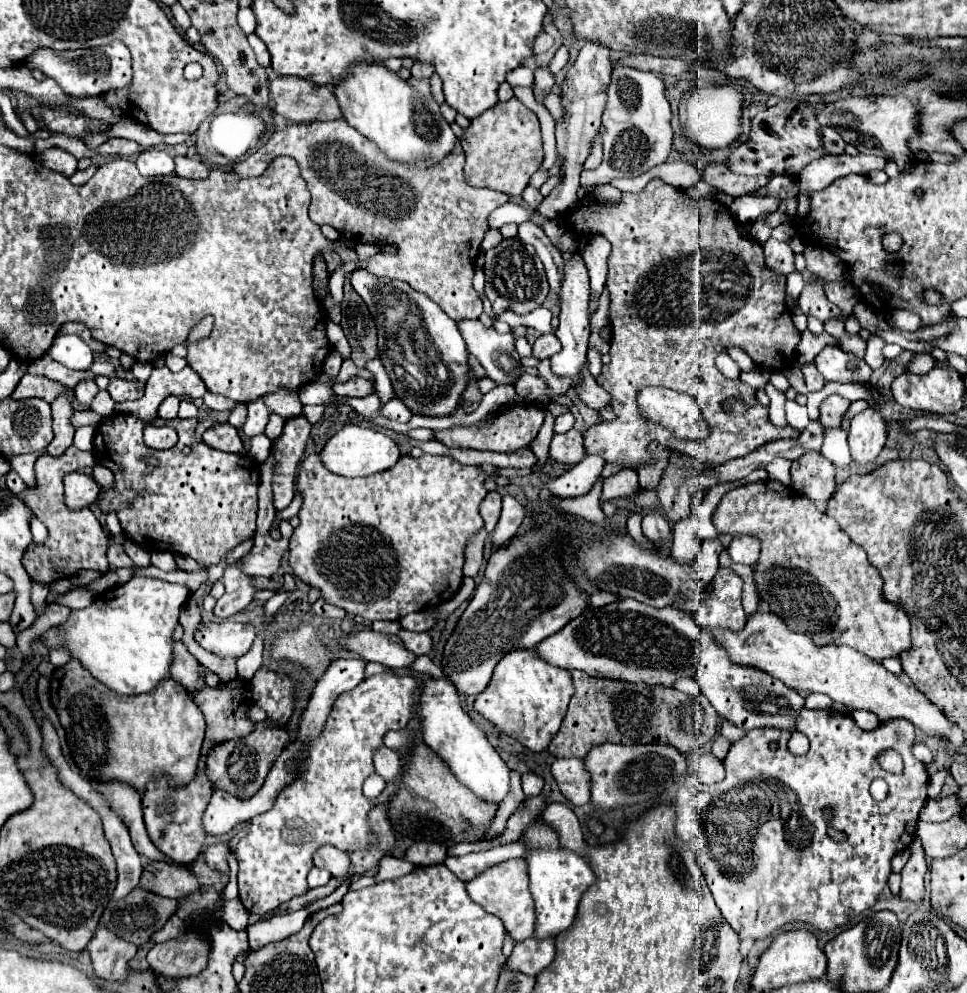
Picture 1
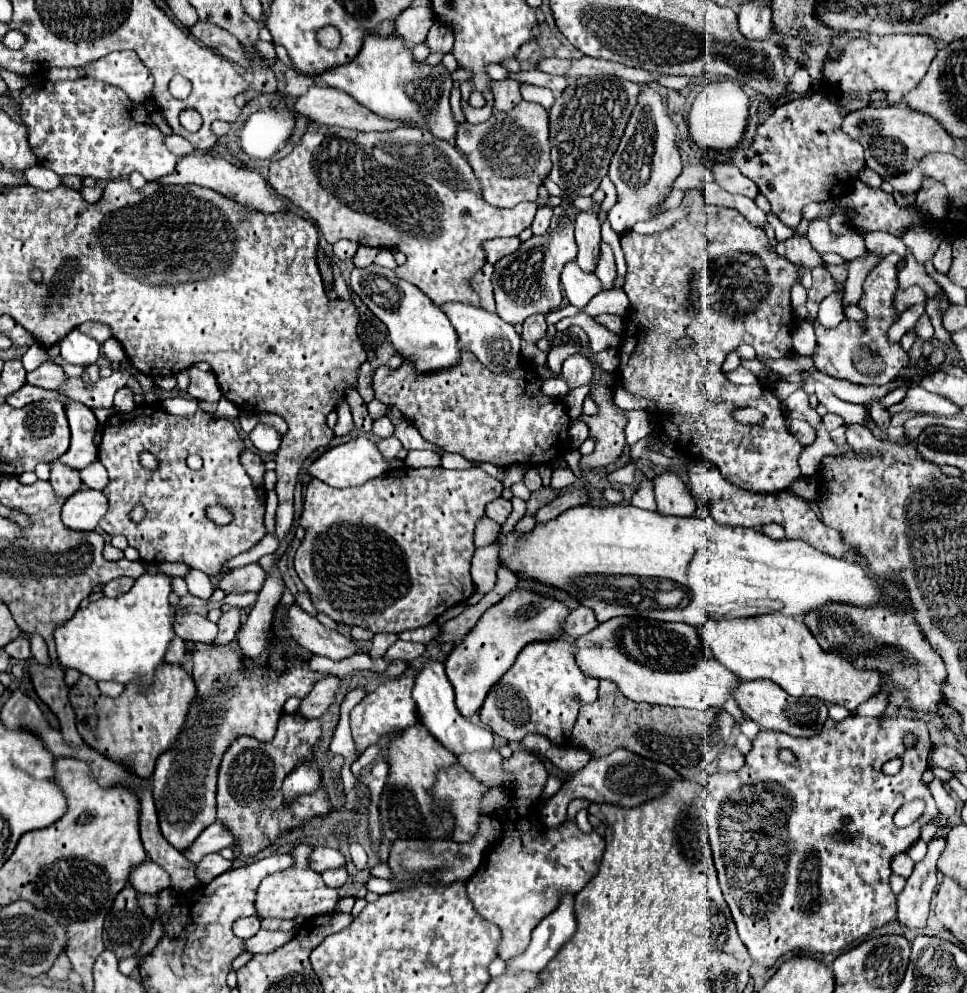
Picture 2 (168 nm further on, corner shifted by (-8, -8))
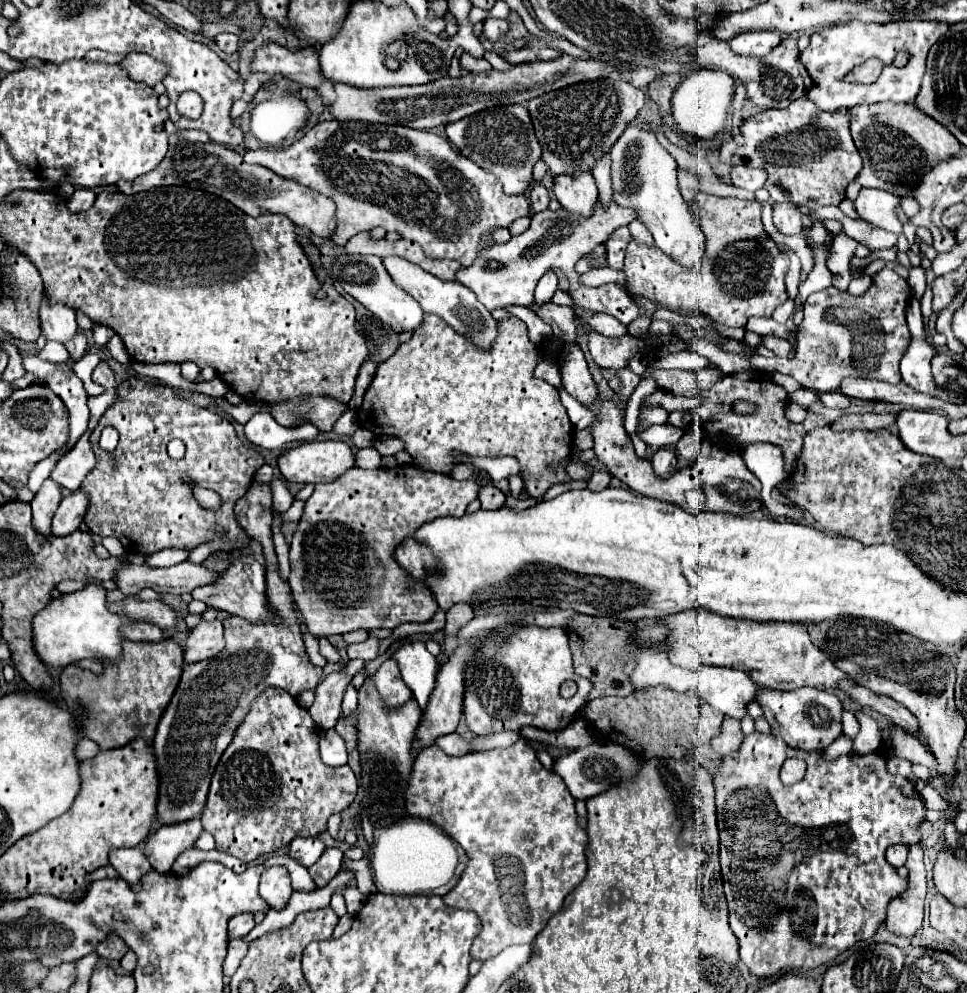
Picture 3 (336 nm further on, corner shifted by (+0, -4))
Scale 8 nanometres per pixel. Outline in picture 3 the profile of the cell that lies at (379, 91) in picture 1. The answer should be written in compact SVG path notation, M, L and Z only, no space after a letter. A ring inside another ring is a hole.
M355 1L343 29L319 51L321 75L361 89L425 85L445 77L457 49L453 39L439 39L421 29L411 7L387 9L379 1Z

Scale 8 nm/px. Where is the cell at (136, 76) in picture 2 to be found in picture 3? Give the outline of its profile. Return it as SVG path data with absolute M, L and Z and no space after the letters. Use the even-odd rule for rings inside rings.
M135 51L127 53L119 65L127 71L127 75L133 81L145 83L149 87L153 87L155 83L159 83L161 77L163 77L163 73L167 73L167 67L163 63L155 61L153 57L145 55L145 53L135 53Z

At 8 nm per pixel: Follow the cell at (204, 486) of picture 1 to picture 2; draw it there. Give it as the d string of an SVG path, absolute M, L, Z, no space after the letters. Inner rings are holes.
M139 403L131 413L113 413L103 429L103 441L99 445L99 459L109 471L109 483L105 485L103 493L109 499L109 509L105 517L99 521L99 527L107 535L123 535L129 541L129 547L139 551L139 557L143 563L157 565L157 563L187 563L193 569L201 569L209 577L217 577L221 573L221 565L235 555L249 551L253 545L257 545L265 531L263 525L263 515L265 515L265 505L261 503L251 477L245 473L239 453L243 453L245 443L235 429L235 425L229 419L219 419L213 417L211 413L203 411L201 407L197 409L195 415L191 417L175 417L167 413L161 405L151 405L151 403ZM143 451L149 451L157 459L157 469L149 471L141 465L139 455ZM189 453L197 453L203 459L203 467L199 471L193 471L187 467L185 457ZM211 503L221 503L227 509L233 511L233 521L225 527L215 525L213 521L207 519L205 507ZM137 507L145 507L145 517L143 521L135 523L131 521L129 513Z

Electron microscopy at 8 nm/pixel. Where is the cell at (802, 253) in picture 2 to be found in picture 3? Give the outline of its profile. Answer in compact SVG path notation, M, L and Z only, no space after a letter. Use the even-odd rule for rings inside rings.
M775 203L773 205L773 223L783 235L801 233L801 213L793 203Z

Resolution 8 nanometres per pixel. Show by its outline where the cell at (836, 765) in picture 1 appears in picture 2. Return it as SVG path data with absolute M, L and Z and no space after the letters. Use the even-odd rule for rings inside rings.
M847 717L843 721L833 721L829 719L821 733L809 739L803 737L789 737L787 733L779 733L779 731L761 731L755 739L753 739L753 747L745 757L745 765L739 771L729 773L731 777L727 777L723 781L723 787L713 787L713 773L703 781L703 791L697 797L697 815L701 819L701 823L705 825L707 833L709 833L709 841L713 847L713 857L715 857L715 865L717 865L717 875L719 875L719 885L723 891L723 897L731 909L733 921L737 925L737 933L741 937L741 941L745 943L745 947L749 949L749 955L753 961L757 961L759 965L763 965L765 969L775 967L783 957L791 957L791 955L805 955L805 953L835 953L835 951L843 951L847 949L853 941L869 935L871 931L883 927L889 921L895 921L895 893L889 887L889 875L891 875L891 857L897 853L907 851L919 837L921 837L921 829L931 823L939 809L929 793L929 787L921 781L923 771L927 769L927 757L929 757L929 749L931 749L931 741L929 741L929 731L925 721L921 719L911 719L911 717ZM911 733L915 737L913 747L907 747L903 737ZM779 749L791 749L795 753L795 765L791 763L783 763L777 753ZM891 759L901 759L903 761L903 769L897 775L885 775L883 773L883 765ZM913 799L923 799L925 801L925 811L923 815L909 827L899 829L893 823L893 815L897 813L897 809L903 803L909 803ZM787 849L787 859L773 859L773 855L783 855L783 851Z

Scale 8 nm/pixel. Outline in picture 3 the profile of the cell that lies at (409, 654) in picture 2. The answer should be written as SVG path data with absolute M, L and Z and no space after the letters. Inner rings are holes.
M369 637L363 643L355 643L347 647L347 655L351 659L363 659L363 661L371 661L379 655L379 639L377 637Z

